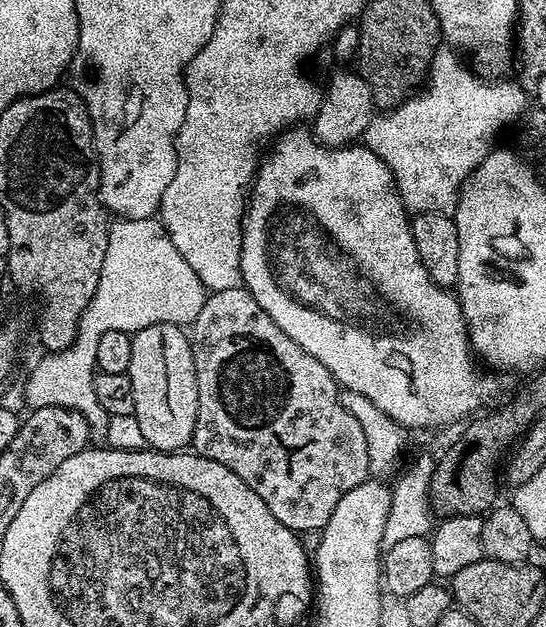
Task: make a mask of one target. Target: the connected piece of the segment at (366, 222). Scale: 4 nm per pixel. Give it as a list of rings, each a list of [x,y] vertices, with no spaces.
[[[302,129],[283,131],[273,144],[275,147],[265,152],[248,191],[241,253],[242,283],[246,290],[253,293],[260,309],[264,309],[268,317],[272,317],[272,321],[276,321],[276,325],[280,325],[280,329],[284,329],[284,333],[288,333],[288,337],[292,337],[292,341],[296,341],[296,345],[304,349],[304,353],[312,353],[312,357],[316,357],[316,361],[320,361],[320,365],[324,365],[328,373],[332,373],[339,388],[355,390],[356,393],[368,397],[377,409],[382,409],[403,429],[442,427],[445,423],[456,422],[457,419],[466,421],[477,416],[483,409],[497,404],[502,387],[498,384],[496,376],[481,375],[478,372],[480,363],[471,348],[470,336],[466,334],[466,319],[462,316],[462,307],[458,303],[457,294],[453,290],[441,287],[431,277],[428,268],[422,264],[414,240],[411,216],[406,206],[402,204],[402,197],[394,186],[394,174],[390,172],[388,165],[365,145],[326,147],[319,143],[309,130],[298,130]]]

